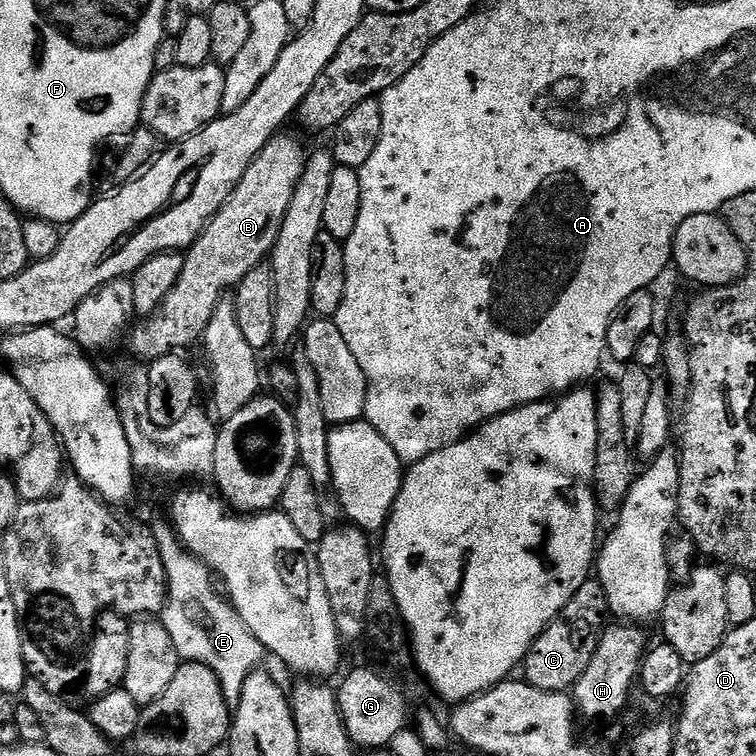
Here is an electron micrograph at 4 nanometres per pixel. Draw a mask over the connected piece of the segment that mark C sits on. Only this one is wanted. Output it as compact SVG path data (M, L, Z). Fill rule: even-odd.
M599 579L585 580L574 598L566 602L564 609L548 623L546 630L542 630L542 634L530 646L522 665L522 676L527 684L543 692L567 693L574 688L586 666L590 666L590 658L594 658L594 650L606 627L604 616L608 615L606 590Z

